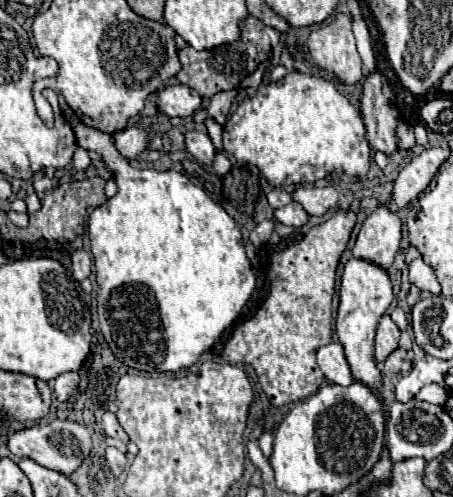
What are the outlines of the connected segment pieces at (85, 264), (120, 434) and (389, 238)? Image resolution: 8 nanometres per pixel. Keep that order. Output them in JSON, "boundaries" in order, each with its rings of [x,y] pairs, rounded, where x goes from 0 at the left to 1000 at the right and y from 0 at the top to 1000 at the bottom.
{"boundaries":[[[[168,501],[159,509],[159,557],[172,569],[185,565],[199,553],[199,537],[203,537],[203,525],[199,525],[194,509],[185,501]]],[[[230,827],[230,835],[225,835],[225,863],[230,863],[234,875],[256,879],[256,883],[269,883],[274,891],[283,891],[283,875],[278,875],[278,867],[265,859],[265,851],[260,851],[260,843],[256,843],[252,831]]],[[[852,412],[830,416],[830,425],[808,437],[804,453],[795,457],[786,493],[777,501],[781,517],[817,525],[843,541],[861,541],[887,481],[883,457],[887,449],[874,429],[857,425]]]]}

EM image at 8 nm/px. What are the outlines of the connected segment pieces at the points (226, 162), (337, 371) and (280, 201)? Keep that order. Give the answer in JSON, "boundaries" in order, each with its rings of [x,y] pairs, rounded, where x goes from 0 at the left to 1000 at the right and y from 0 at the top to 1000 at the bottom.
{"boundaries":[[[[481,308],[472,320],[472,332],[468,332],[468,348],[472,352],[499,352],[508,344],[508,336],[512,336],[508,320],[494,308]]],[[[724,690],[702,702],[702,738],[742,775],[777,775],[777,751],[768,738],[768,726],[759,718],[759,702],[751,690]]],[[[600,380],[600,384],[592,388],[592,408],[596,408],[605,421],[627,416],[627,412],[640,408],[640,404],[645,404],[645,400],[640,400],[640,392],[636,392],[631,380]]]]}

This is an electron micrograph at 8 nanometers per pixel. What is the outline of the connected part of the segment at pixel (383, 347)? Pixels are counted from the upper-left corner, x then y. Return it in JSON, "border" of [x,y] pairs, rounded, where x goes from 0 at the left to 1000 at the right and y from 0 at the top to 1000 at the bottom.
{"border":[[[848,634],[839,642],[839,654],[830,666],[830,694],[826,694],[826,714],[834,730],[843,730],[879,698],[879,682],[883,682],[883,662],[861,642],[861,634]]]}

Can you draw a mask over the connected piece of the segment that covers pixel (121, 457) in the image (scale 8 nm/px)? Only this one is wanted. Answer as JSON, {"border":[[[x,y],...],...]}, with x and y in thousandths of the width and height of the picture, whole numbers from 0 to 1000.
{"border":[[[234,899],[234,932],[238,932],[243,948],[260,960],[278,940],[278,915],[265,911],[256,899]]]}

